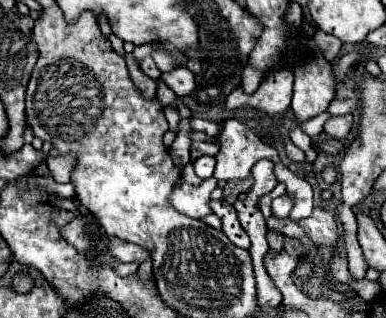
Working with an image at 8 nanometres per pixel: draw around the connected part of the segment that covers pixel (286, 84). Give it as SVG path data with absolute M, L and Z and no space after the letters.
M291 69L271 71L263 77L259 89L253 95L245 95L243 89L233 91L223 109L235 111L235 109L249 105L269 117L277 117L277 115L285 113L291 105L291 91L293 91L291 87L293 87L293 71Z

